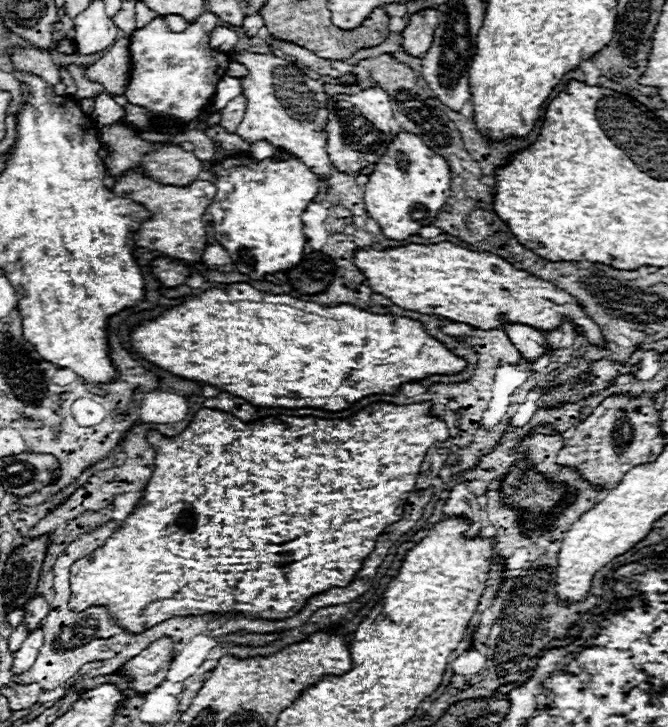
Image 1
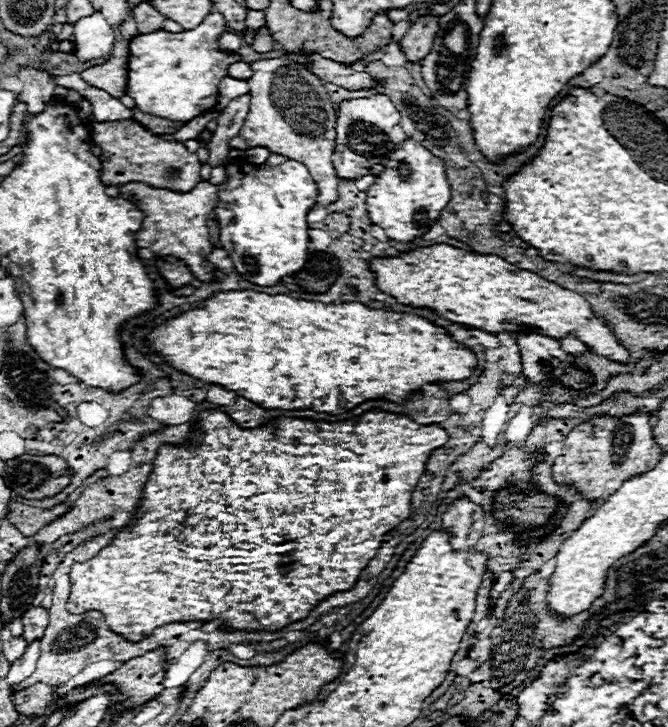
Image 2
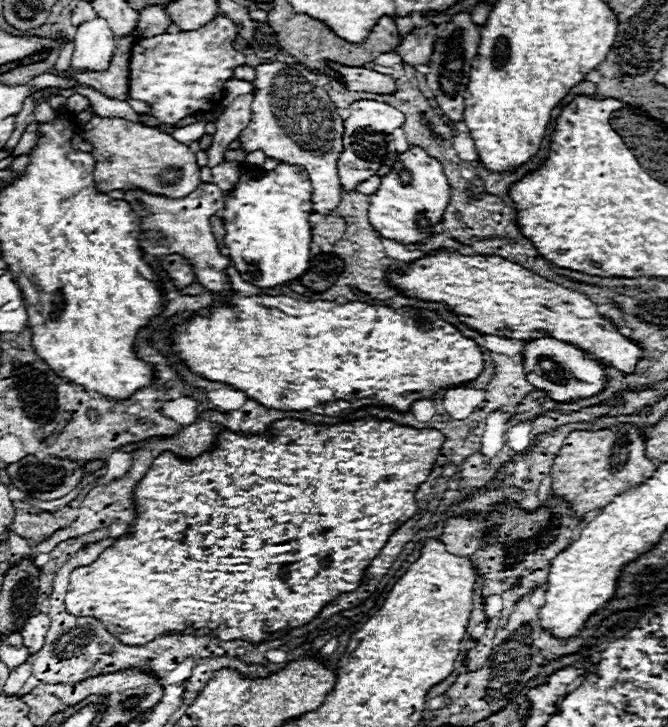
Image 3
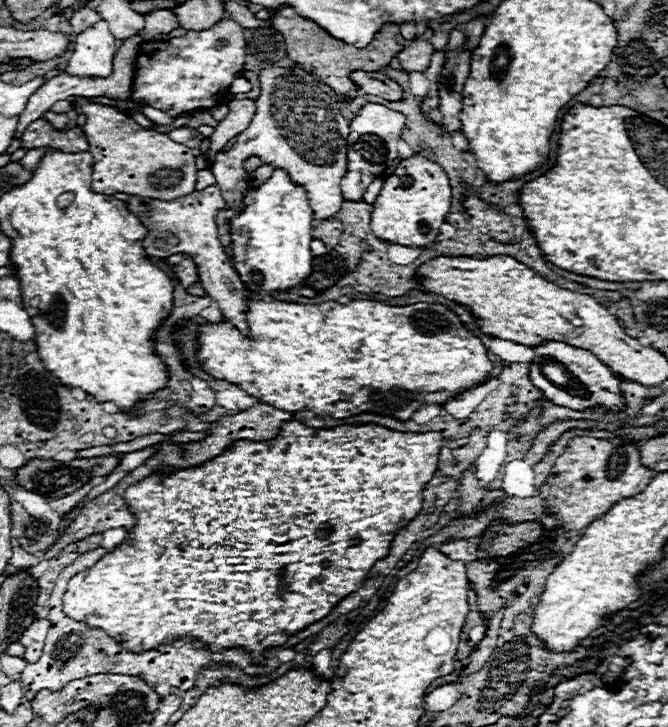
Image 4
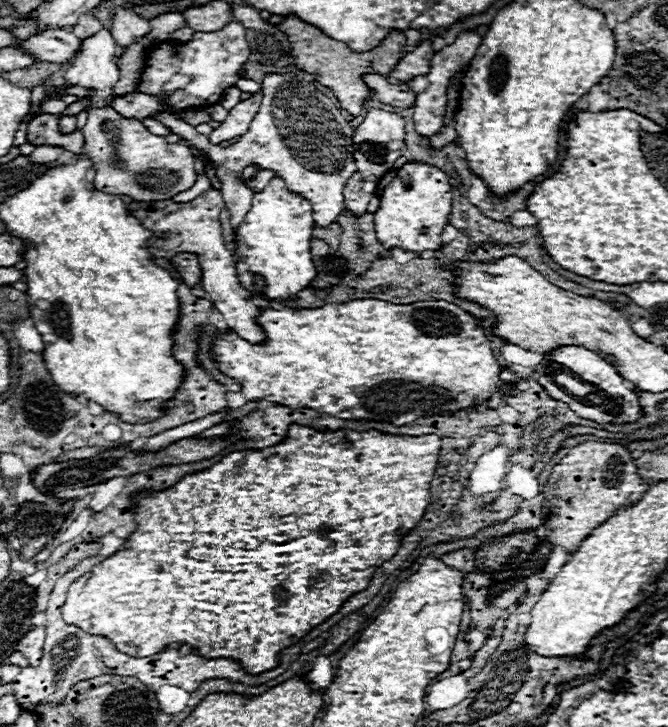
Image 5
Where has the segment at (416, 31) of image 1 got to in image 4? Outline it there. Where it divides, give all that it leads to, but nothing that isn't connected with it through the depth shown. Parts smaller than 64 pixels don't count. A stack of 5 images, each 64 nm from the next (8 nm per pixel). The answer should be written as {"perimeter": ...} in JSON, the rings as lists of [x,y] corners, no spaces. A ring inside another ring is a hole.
{"perimeter":[[[428,28],[424,34],[410,40],[410,44],[398,56],[402,70],[422,72],[422,70],[426,70],[430,66],[430,58],[434,54],[434,48],[432,48],[432,42],[430,42],[432,36],[434,36],[434,30]]]}

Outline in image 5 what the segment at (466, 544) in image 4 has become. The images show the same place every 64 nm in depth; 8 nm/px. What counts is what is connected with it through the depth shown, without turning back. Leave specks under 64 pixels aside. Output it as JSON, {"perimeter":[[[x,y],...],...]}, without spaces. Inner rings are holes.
{"perimeter":[[[460,548],[460,550],[454,550],[454,552],[448,552],[442,556],[442,560],[448,564],[448,566],[454,566],[458,570],[462,570],[464,574],[466,572],[472,572],[474,570],[474,552],[470,548]]]}

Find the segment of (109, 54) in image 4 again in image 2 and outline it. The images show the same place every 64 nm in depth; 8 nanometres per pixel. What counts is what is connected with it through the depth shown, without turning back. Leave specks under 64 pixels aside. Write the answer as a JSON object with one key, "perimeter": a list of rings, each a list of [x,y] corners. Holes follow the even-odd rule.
{"perimeter":[[[94,10],[92,16],[80,18],[74,24],[74,54],[78,60],[108,58],[116,42],[116,28],[112,28],[106,18]]]}

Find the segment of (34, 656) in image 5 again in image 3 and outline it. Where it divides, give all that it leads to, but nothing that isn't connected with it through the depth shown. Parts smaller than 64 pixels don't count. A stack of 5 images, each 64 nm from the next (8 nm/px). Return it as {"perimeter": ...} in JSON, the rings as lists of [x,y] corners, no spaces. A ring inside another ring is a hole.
{"perimeter":[[[38,612],[26,620],[22,638],[24,638],[24,646],[30,648],[30,654],[36,654],[44,646],[44,636],[48,626],[50,626],[50,618],[44,612]]]}

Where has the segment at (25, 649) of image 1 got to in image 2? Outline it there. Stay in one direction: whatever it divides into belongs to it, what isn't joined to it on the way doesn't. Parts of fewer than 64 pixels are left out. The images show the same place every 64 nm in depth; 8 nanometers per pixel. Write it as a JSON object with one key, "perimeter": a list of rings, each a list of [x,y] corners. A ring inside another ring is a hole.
{"perimeter":[[[40,640],[28,644],[26,650],[24,650],[24,654],[22,654],[18,660],[12,662],[10,672],[8,672],[8,682],[10,682],[10,688],[12,688],[12,690],[14,690],[16,684],[20,684],[24,678],[28,678],[28,676],[34,672],[38,654],[40,654]]]}

